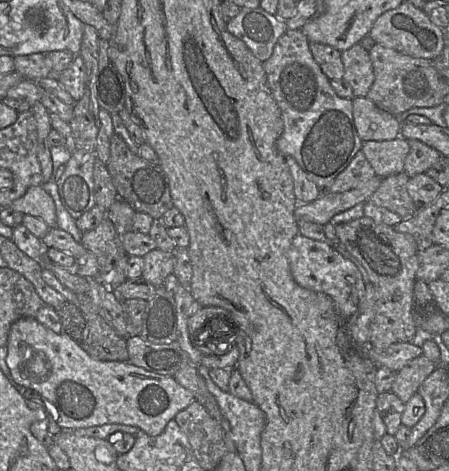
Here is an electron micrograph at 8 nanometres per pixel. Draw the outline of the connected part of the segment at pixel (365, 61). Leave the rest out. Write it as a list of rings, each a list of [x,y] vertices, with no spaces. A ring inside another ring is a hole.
[[[357,43],[341,52],[341,60],[343,79],[350,84],[354,96],[366,97],[375,79],[369,51]]]

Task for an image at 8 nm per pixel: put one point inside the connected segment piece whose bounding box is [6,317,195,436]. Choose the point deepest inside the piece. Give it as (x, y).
(86, 392)

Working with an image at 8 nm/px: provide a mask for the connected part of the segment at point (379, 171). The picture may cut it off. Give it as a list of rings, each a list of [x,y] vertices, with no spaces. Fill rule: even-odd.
[[[400,136],[393,140],[363,142],[361,151],[376,176],[384,179],[404,171],[404,162],[410,146],[408,141]]]

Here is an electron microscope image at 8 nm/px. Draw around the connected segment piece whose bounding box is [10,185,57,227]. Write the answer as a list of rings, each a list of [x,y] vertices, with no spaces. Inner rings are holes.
[[[42,185],[30,187],[10,205],[15,211],[42,219],[49,227],[56,227],[56,207],[52,197]]]

